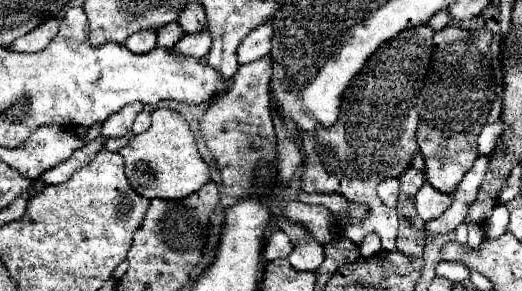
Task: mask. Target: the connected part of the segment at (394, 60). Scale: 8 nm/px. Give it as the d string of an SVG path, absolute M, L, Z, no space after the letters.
M419 24L383 42L347 86L339 108L339 120L329 128L317 126L313 132L299 132L299 142L305 152L301 190L317 194L335 192L369 210L369 216L363 220L338 221L342 224L340 233L357 246L367 234L375 232L383 250L395 250L399 225L397 211L379 200L375 188L381 180L403 176L419 150L415 136L419 122L415 98L423 88L431 50L433 30L429 24Z

